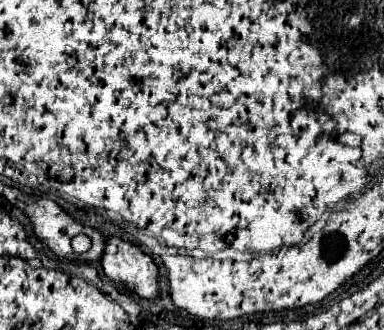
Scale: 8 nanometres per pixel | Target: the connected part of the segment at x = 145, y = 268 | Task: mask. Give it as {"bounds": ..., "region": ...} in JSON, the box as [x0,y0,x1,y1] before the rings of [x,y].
{"bounds":[101,238,159,300],"region":[[[107,238],[107,248],[101,258],[105,276],[117,284],[131,282],[133,290],[147,300],[159,300],[159,268],[151,256],[143,254],[131,242]]]}

